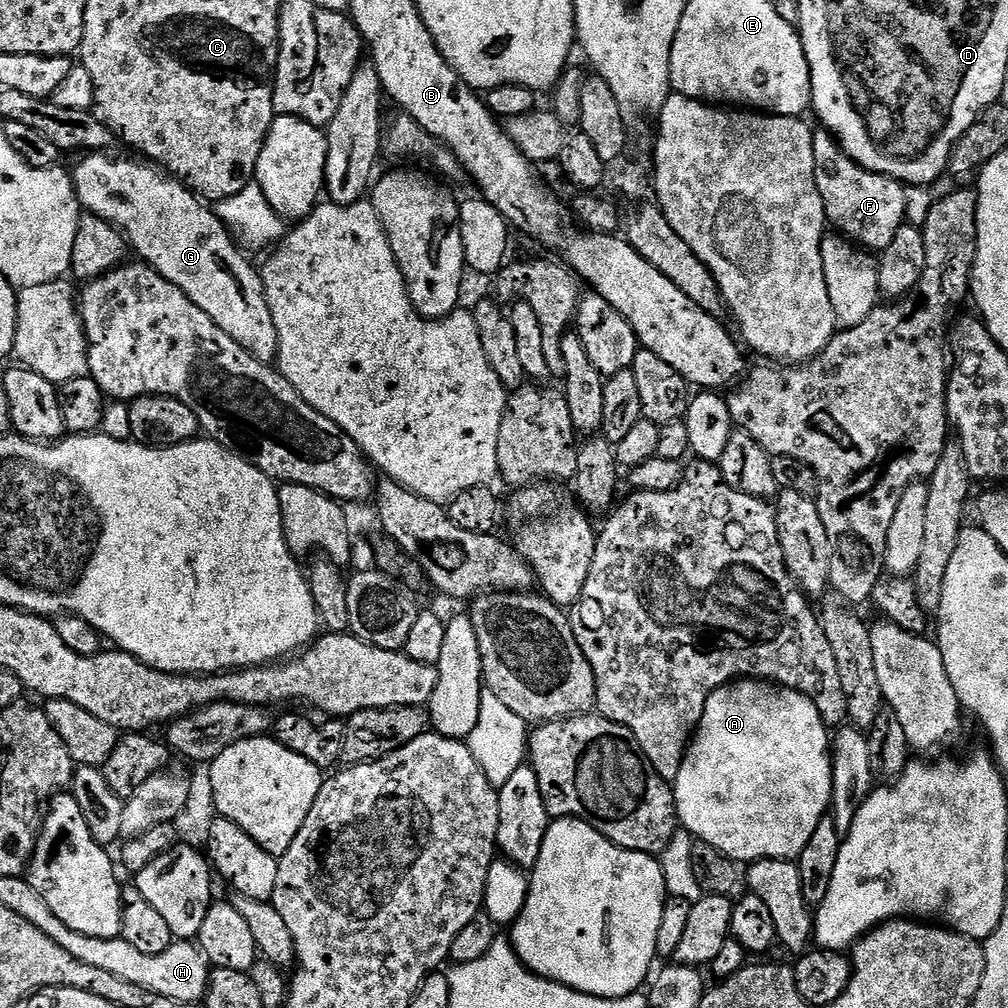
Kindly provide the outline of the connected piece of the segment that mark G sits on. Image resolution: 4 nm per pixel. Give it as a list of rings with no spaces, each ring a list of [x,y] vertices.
[[[89,152],[81,155],[80,160],[76,164],[76,169],[71,169],[70,175],[72,184],[76,188],[76,196],[80,199],[80,207],[87,215],[97,216],[106,222],[114,225],[119,232],[128,239],[131,251],[136,252],[141,261],[152,267],[158,274],[162,274],[162,278],[166,278],[166,282],[174,282],[174,286],[178,286],[178,290],[182,290],[190,298],[190,302],[194,302],[194,306],[198,306],[206,314],[210,314],[210,318],[214,318],[216,325],[222,330],[226,330],[226,334],[230,334],[230,338],[234,338],[234,342],[238,342],[238,346],[242,346],[242,350],[246,350],[254,358],[261,360],[263,364],[272,364],[279,357],[280,346],[278,344],[278,330],[274,330],[274,318],[270,314],[270,306],[268,299],[264,293],[264,282],[259,271],[252,269],[252,264],[239,252],[237,241],[230,235],[229,229],[225,228],[224,223],[220,221],[220,217],[201,197],[197,196],[191,188],[180,183],[179,180],[171,175],[165,174],[159,167],[149,166],[147,163],[136,160],[115,160],[112,154],[108,152]]]

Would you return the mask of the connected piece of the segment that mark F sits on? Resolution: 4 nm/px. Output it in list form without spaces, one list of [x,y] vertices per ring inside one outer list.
[[[817,129],[812,141],[815,185],[822,197],[825,219],[862,248],[872,252],[884,251],[907,219],[907,189],[897,180],[858,166],[827,129]]]

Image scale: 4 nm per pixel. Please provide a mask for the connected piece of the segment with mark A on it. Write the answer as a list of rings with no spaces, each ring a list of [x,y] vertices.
[[[741,678],[730,684],[723,684],[710,694],[706,706],[702,710],[700,724],[696,727],[692,743],[684,754],[682,770],[678,770],[678,778],[674,781],[676,793],[676,814],[679,823],[701,844],[714,847],[722,855],[735,862],[751,862],[753,860],[792,860],[799,857],[800,851],[810,842],[810,834],[818,830],[818,822],[829,815],[832,807],[832,753],[830,751],[830,729],[824,723],[822,714],[806,694],[796,692],[792,688],[783,688],[766,680]]]

